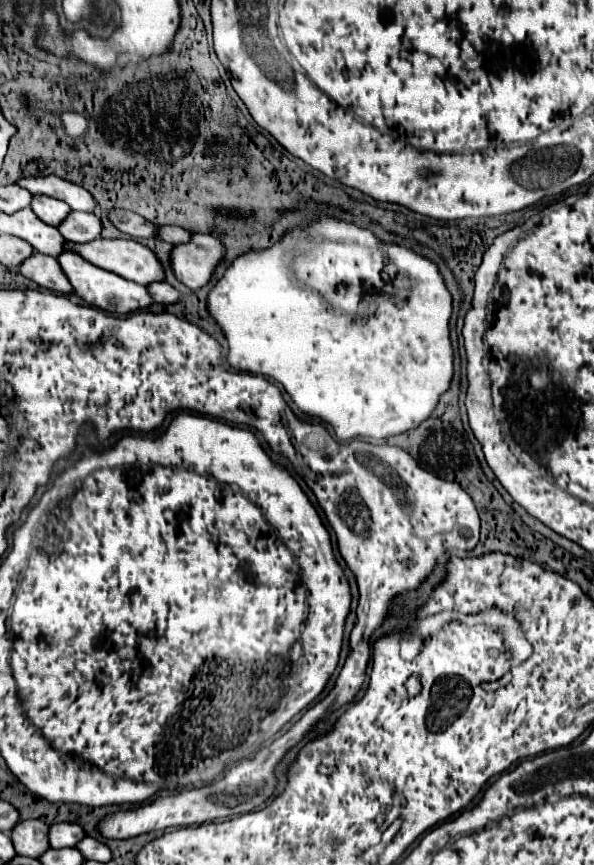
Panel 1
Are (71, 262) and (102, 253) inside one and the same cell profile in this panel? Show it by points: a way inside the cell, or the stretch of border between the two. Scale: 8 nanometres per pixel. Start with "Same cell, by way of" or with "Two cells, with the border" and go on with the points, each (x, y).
Two cells, with the border (64, 251), (76, 251), (81, 257), (89, 260), (89, 263), (97, 264), (97, 267), (108, 269), (131, 281)

